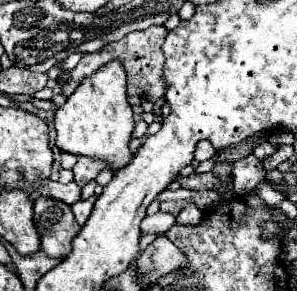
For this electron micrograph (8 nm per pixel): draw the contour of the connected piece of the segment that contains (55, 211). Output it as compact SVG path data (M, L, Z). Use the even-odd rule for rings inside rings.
M39 197L35 201L33 221L41 237L43 253L55 259L63 259L71 253L71 241L81 231L81 225L77 225L67 203L51 197Z

